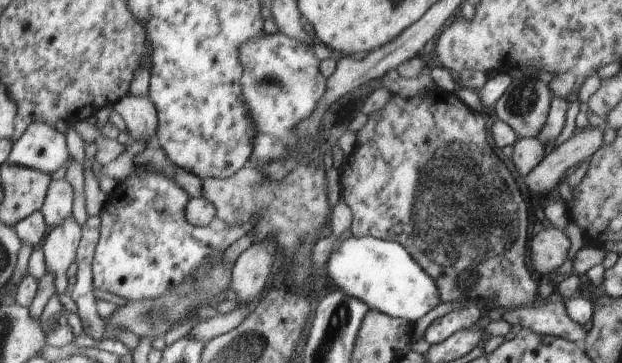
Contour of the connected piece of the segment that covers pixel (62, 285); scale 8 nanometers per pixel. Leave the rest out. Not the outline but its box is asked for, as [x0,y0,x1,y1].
[42,215,82,293]

